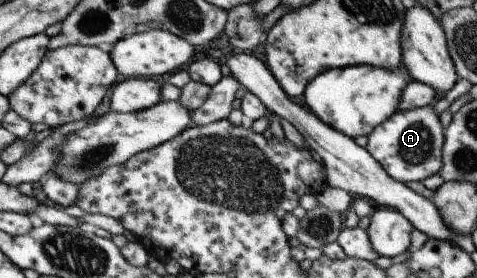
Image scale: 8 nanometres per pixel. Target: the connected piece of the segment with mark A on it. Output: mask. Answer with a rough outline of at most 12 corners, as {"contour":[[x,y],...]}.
{"contour":[[433,106],[394,111],[365,150],[396,181],[441,166],[444,128]]}

